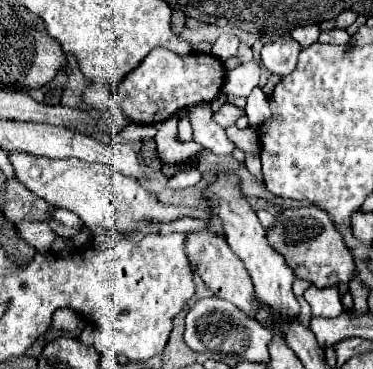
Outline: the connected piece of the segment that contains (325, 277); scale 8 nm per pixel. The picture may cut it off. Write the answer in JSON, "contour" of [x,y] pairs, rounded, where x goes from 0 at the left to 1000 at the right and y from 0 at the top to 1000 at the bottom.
{"contour":[[[802,556],[775,561],[753,583],[737,588],[732,615],[716,621],[716,659],[764,696],[769,724],[807,756],[839,767],[845,778],[877,778],[877,772],[909,772],[936,767],[952,745],[952,707],[930,664],[920,659],[914,631],[887,604],[882,583],[845,561],[845,556]]]}

